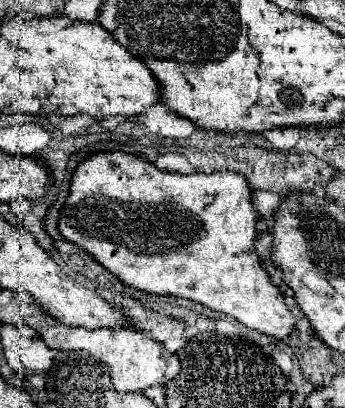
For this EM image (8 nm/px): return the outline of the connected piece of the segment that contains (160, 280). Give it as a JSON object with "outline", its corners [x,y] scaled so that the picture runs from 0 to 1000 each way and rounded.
{"outline":[[[299,370],[299,375],[252,385],[217,414],[217,429],[212,429],[212,444],[206,444],[206,473],[200,473],[194,493],[188,493],[188,507],[177,512],[171,566],[177,566],[177,576],[194,591],[206,591],[206,596],[241,605],[246,615],[258,615],[299,654],[310,654],[322,669],[333,669],[351,689],[362,689],[380,703],[397,703],[397,708],[414,708],[414,713],[449,718],[449,723],[507,723],[507,728],[542,728],[542,733],[577,738],[577,743],[612,752],[617,762],[641,762],[652,772],[670,772],[675,782],[687,782],[693,792],[704,792],[722,806],[739,806],[739,811],[786,821],[786,826],[797,826],[809,836],[826,836],[849,816],[855,767],[826,743],[820,713],[786,694],[780,669],[762,654],[762,640],[757,640],[757,630],[739,615],[739,586],[751,581],[751,566],[739,556],[745,542],[751,542],[751,527],[745,527],[739,502],[733,502],[733,463],[716,449],[710,429],[699,429],[699,424],[652,419],[652,414],[606,424],[606,429],[600,424],[554,424],[554,429],[484,424],[484,419],[455,414],[443,400],[414,395],[414,390],[403,390],[391,380],[374,380],[362,370]]]}

